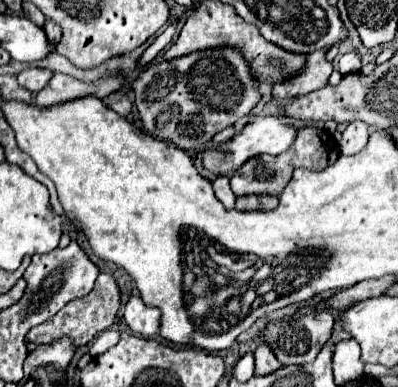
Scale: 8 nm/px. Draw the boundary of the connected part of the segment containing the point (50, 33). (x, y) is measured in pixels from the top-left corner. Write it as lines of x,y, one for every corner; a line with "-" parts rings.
46,20
46,24
44,24
44,32
46,32
50,44
54,44
54,46
56,46
56,44
60,42
60,38
62,38
62,30
60,30
58,24
54,24
52,20

